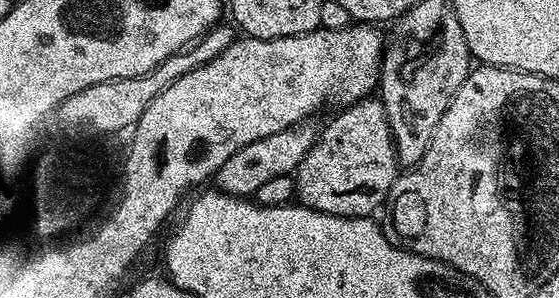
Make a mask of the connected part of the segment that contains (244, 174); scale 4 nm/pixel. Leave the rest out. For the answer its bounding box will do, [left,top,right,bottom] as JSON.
[216,124,316,196]

